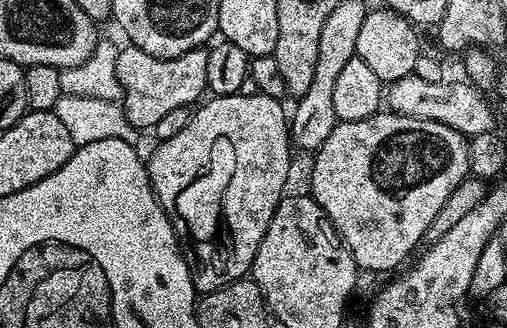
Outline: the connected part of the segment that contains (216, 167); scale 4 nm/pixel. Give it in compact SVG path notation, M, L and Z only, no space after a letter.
M258 92L247 93L208 97L207 106L200 105L194 111L196 114L176 134L169 135L152 152L151 158L149 154L146 159L155 194L159 197L163 210L171 218L176 234L183 231L179 214L187 214L191 222L199 222L199 210L203 210L203 206L211 206L211 202L219 202L219 198L215 198L215 190L247 190L247 230L255 230L255 243L259 246L269 228L269 220L273 220L273 212L285 197L286 190L283 189L291 174L291 150L293 151L288 111L283 111L284 103L280 99Z

